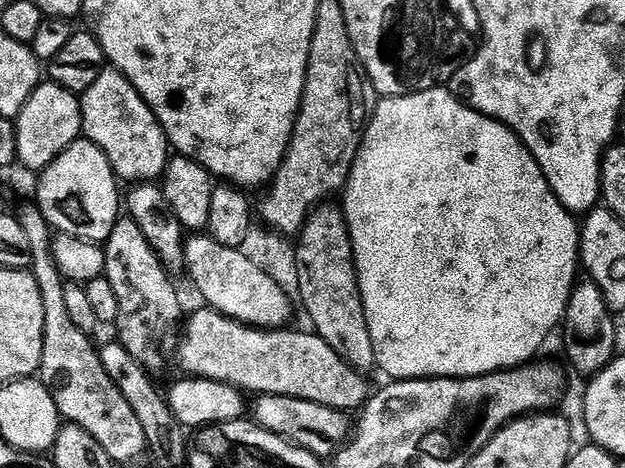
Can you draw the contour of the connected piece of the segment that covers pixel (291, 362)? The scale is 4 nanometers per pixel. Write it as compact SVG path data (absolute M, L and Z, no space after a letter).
M201 308L182 330L178 342L178 359L185 375L205 378L234 386L252 396L273 394L274 396L294 396L298 400L314 400L314 404L329 406L345 412L359 411L370 397L370 389L364 383L365 375L357 371L315 332L299 334L293 328L279 330L258 330L254 326L227 318L226 315L209 308Z

